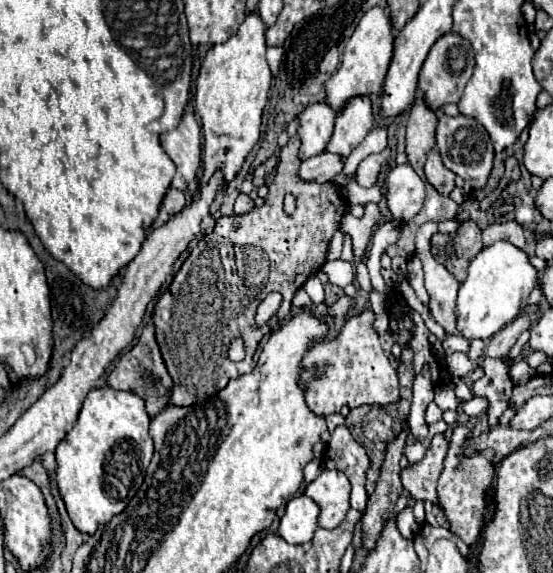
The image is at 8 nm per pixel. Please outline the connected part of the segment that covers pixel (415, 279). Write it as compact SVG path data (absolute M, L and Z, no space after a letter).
M411 256L407 260L407 282L413 286L417 298L423 304L427 304L429 302L429 294L427 294L427 290L423 286L423 270L421 270L421 262L419 262L417 256Z

